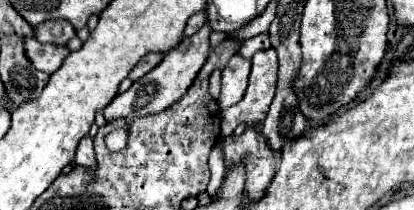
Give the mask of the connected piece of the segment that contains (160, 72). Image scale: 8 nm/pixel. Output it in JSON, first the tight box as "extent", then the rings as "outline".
{"extent":[104,19,212,121],"outline":[[[206,19],[206,23],[198,29],[198,33],[180,41],[180,45],[176,49],[172,49],[172,53],[166,53],[164,59],[160,61],[160,65],[156,65],[156,69],[152,69],[152,73],[146,73],[144,77],[140,77],[138,81],[132,83],[132,87],[128,91],[120,93],[118,97],[114,97],[110,101],[110,105],[104,109],[106,121],[118,119],[118,117],[144,117],[150,113],[158,113],[158,111],[170,107],[174,101],[178,101],[186,93],[186,89],[192,85],[200,67],[206,63],[206,57],[210,53],[210,41],[208,41],[210,33],[212,33],[212,29]]]}

